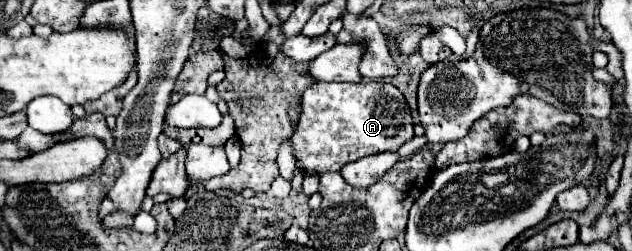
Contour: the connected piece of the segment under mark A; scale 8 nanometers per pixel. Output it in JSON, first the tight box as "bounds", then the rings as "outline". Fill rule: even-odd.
{"bounds":[292,81,414,175],"outline":[[[384,81],[362,83],[314,83],[302,95],[302,115],[292,135],[296,163],[304,173],[320,175],[324,171],[340,171],[346,163],[358,161],[366,155],[398,151],[400,145],[414,137],[412,115],[404,95]]]}

